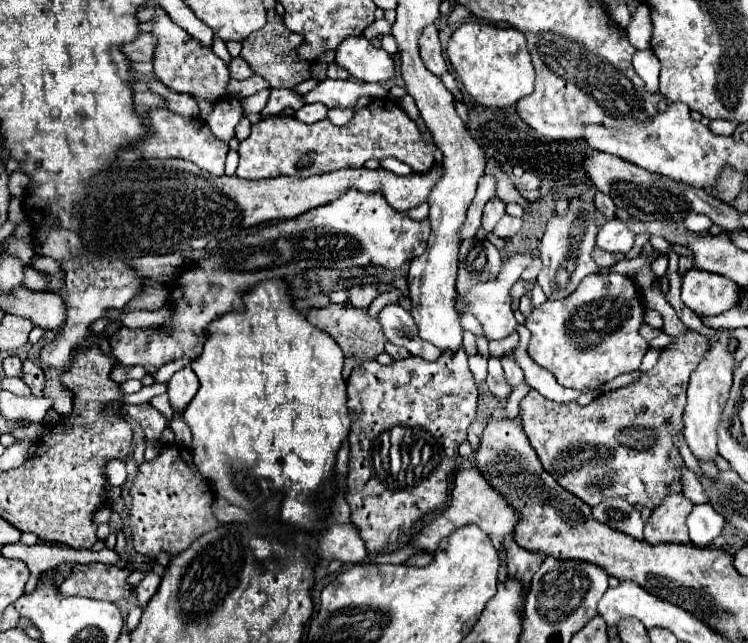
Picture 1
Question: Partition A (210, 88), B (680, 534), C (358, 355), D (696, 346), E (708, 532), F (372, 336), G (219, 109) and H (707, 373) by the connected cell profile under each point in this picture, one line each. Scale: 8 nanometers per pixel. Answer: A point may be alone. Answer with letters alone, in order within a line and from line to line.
A
B
C F
D
E
G
H

